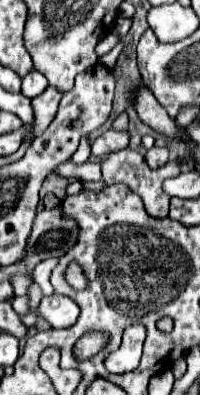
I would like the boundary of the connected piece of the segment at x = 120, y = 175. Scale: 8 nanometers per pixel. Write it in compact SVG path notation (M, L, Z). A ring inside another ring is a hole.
M125 148L125 150L119 150L119 152L111 152L105 160L101 160L101 170L103 170L103 180L105 180L105 182L123 182L123 184L127 184L135 194L139 194L149 216L153 216L153 218L165 218L165 216L167 216L167 212L169 212L169 200L171 200L171 198L163 192L161 184L163 184L163 180L181 174L179 158L173 156L173 158L167 162L167 166L157 168L157 170L151 170L151 168L145 164L145 160L141 158L139 152L135 152L135 150L131 150L131 148Z

